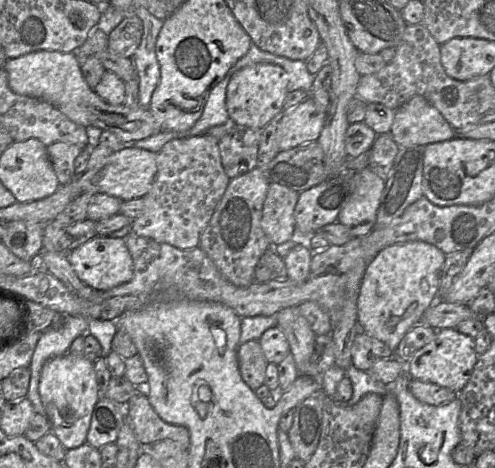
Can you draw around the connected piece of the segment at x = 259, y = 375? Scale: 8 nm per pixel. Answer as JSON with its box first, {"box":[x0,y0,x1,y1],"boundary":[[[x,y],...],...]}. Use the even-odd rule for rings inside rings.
{"box":[238,341,268,391],"boundary":[[[248,341],[238,347],[238,366],[241,377],[246,385],[256,391],[266,377],[268,362],[258,341]]]}

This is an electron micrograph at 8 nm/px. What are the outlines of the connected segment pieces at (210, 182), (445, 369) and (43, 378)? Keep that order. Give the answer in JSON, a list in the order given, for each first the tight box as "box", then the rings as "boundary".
[{"box":[131,133,230,250],"boundary":[[[203,133],[171,140],[157,153],[156,164],[152,188],[142,197],[143,213],[132,220],[131,231],[180,250],[199,247],[200,235],[230,181],[222,166],[218,139]]]},{"box":[406,329,478,393],"boundary":[[[456,329],[436,331],[434,338],[418,350],[406,365],[411,379],[420,380],[448,388],[459,393],[468,383],[478,360],[475,341]]]},{"box":[39,352,101,451],"boundary":[[[68,352],[49,359],[41,370],[39,394],[51,431],[66,451],[83,445],[86,442],[94,407],[101,398],[94,363],[82,355]]]}]

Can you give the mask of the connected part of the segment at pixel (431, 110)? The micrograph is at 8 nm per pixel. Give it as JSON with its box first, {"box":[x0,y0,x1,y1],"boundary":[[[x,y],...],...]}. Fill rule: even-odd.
{"box":[390,96,457,147],"boundary":[[[414,96],[395,110],[390,134],[399,147],[410,147],[453,139],[457,131],[424,97]]]}

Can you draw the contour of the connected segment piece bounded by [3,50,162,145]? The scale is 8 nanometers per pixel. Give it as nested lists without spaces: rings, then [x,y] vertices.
[[[38,50],[7,59],[3,69],[8,75],[10,89],[16,94],[44,100],[73,122],[84,127],[95,126],[115,134],[124,145],[162,131],[149,108],[111,105],[100,98],[86,83],[80,60],[72,53]]]

